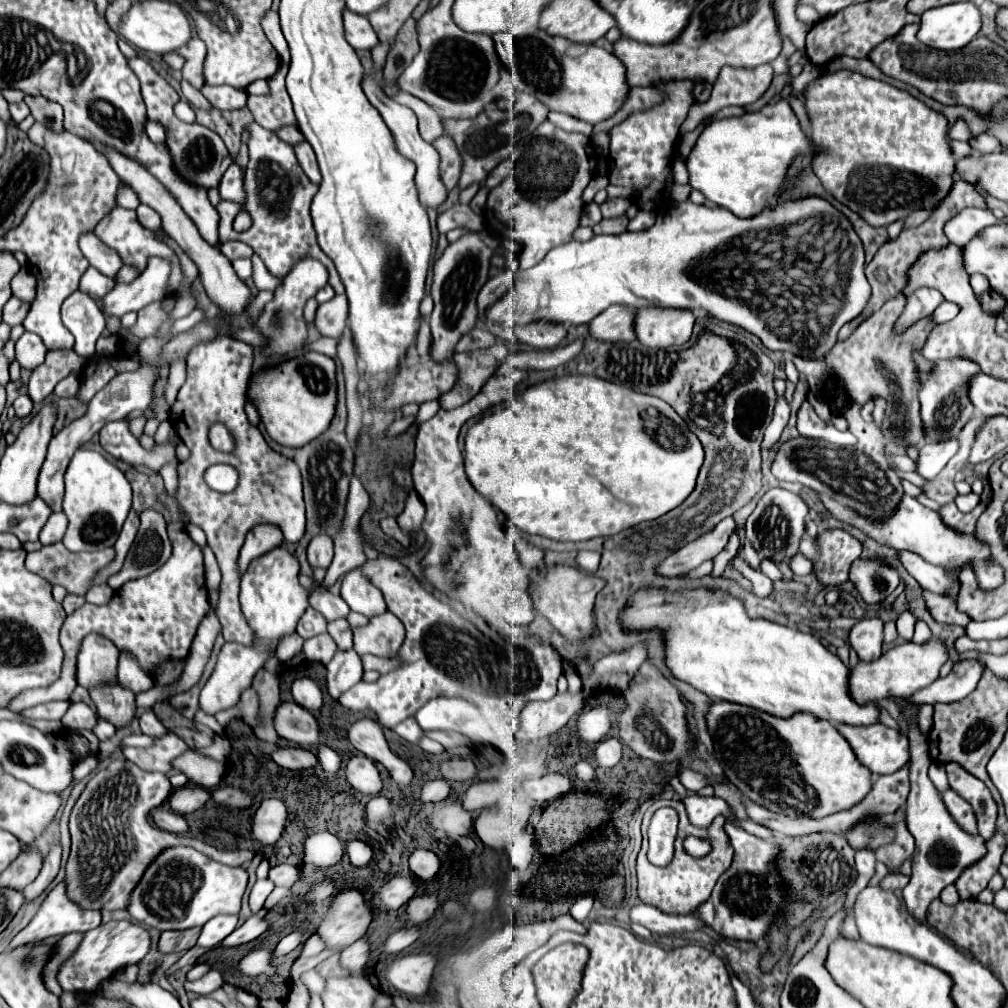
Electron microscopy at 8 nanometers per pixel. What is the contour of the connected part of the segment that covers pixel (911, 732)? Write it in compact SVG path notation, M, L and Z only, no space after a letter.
M894 699L898 705L906 707L906 719L908 719L908 739L910 739L910 783L912 783L912 791L908 795L906 801L906 823L908 823L908 831L914 835L916 839L916 851L912 855L912 875L908 885L904 887L904 905L908 909L908 913L918 919L924 921L926 919L926 911L928 905L940 895L940 891L946 885L956 883L956 879L962 875L962 871L974 863L978 863L987 852L986 840L979 835L971 836L966 833L948 813L948 809L942 803L940 793L936 791L934 783L928 779L928 765L930 765L930 755L928 755L928 741L926 737L916 729L914 723L914 715L918 711L916 705L906 705L902 699Z

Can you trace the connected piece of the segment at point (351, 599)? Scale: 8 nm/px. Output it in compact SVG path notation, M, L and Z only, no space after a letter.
M360 569L346 573L342 579L342 599L348 603L350 611L362 613L366 617L376 617L386 611L382 593L362 575Z

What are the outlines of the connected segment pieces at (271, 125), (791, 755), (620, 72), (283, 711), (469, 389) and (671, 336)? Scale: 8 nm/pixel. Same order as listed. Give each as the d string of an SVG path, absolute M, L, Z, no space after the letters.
M280 55L280 69L272 79L268 79L270 91L272 91L270 95L266 97L250 95L248 97L246 107L250 109L254 121L270 131L276 131L278 127L284 127L284 125L296 125L296 117L292 113L292 101L284 87L288 63L290 63L288 55Z
M714 701L706 713L706 725L714 741L716 759L720 761L726 779L740 789L740 793L754 803L776 813L806 813L810 817L826 817L838 811L852 809L870 791L870 771L856 759L848 741L824 719L816 719L810 713L794 713L788 719L760 713L758 709Z
M536 29L530 37L512 37L510 33L492 35L500 61L514 75L514 87L518 91L532 93L550 111L568 113L576 119L596 125L612 117L628 93L624 65L618 57L602 47L590 45L582 55L574 57L574 43L564 37L552 37L542 29Z
M280 703L274 717L274 727L278 737L296 743L300 747L316 745L318 743L318 723L296 703Z
M496 343L490 349L478 349L472 353L454 353L458 383L438 399L440 409L454 409L472 399L488 381L488 377L492 377L496 367L504 363L508 353L510 347L504 343Z
M638 309L634 315L634 333L638 341L652 347L684 345L692 335L696 317L684 309Z

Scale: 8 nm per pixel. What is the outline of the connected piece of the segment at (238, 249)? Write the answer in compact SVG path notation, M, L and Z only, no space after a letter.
M238 241L222 243L222 245L220 245L220 251L222 251L230 261L240 259L240 257L252 257L252 255L254 255L252 247L248 247L246 243L238 243Z

